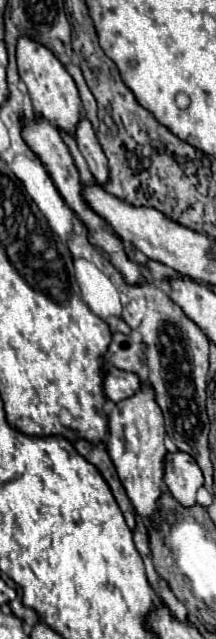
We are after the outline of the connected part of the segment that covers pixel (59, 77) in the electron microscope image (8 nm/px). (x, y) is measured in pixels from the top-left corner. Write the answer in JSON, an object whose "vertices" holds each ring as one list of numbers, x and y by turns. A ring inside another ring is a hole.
{"vertices":[[19,38,17,42,17,66,19,66,19,76,25,82,33,108,45,116,53,126,59,130,67,132,69,136,75,136,77,124,83,118,83,106,77,94,77,86,73,78,69,78,69,72,61,66,45,46,37,46,37,42,29,42,29,38]]}

